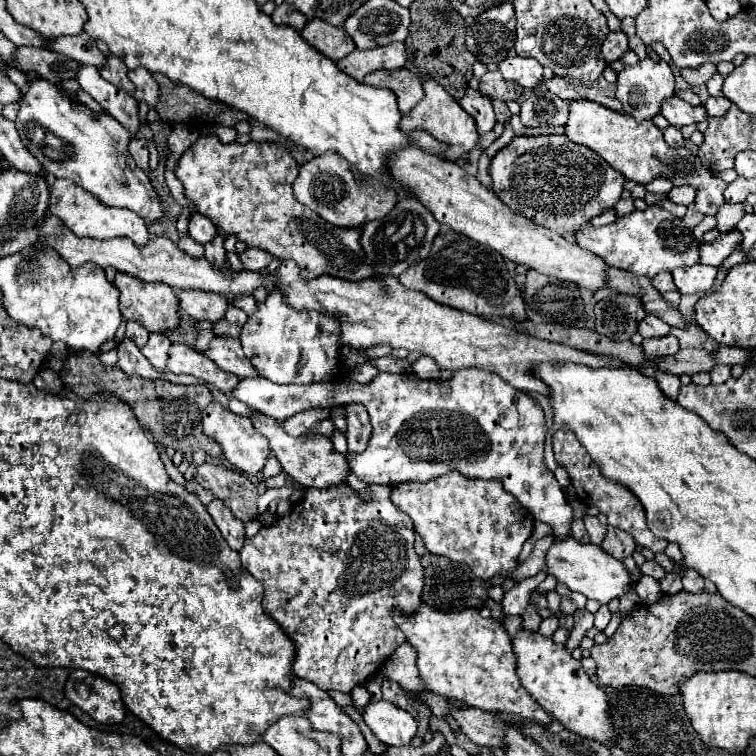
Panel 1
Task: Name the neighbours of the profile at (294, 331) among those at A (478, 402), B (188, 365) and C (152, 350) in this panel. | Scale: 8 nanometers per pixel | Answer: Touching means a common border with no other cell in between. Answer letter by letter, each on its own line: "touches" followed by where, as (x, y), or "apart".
A: touches (295, 383)
B: apart
C: apart

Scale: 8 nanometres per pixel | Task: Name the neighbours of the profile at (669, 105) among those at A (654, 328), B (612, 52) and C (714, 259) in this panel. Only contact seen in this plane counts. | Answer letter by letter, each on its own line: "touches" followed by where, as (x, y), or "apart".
A: apart
B: apart
C: apart

